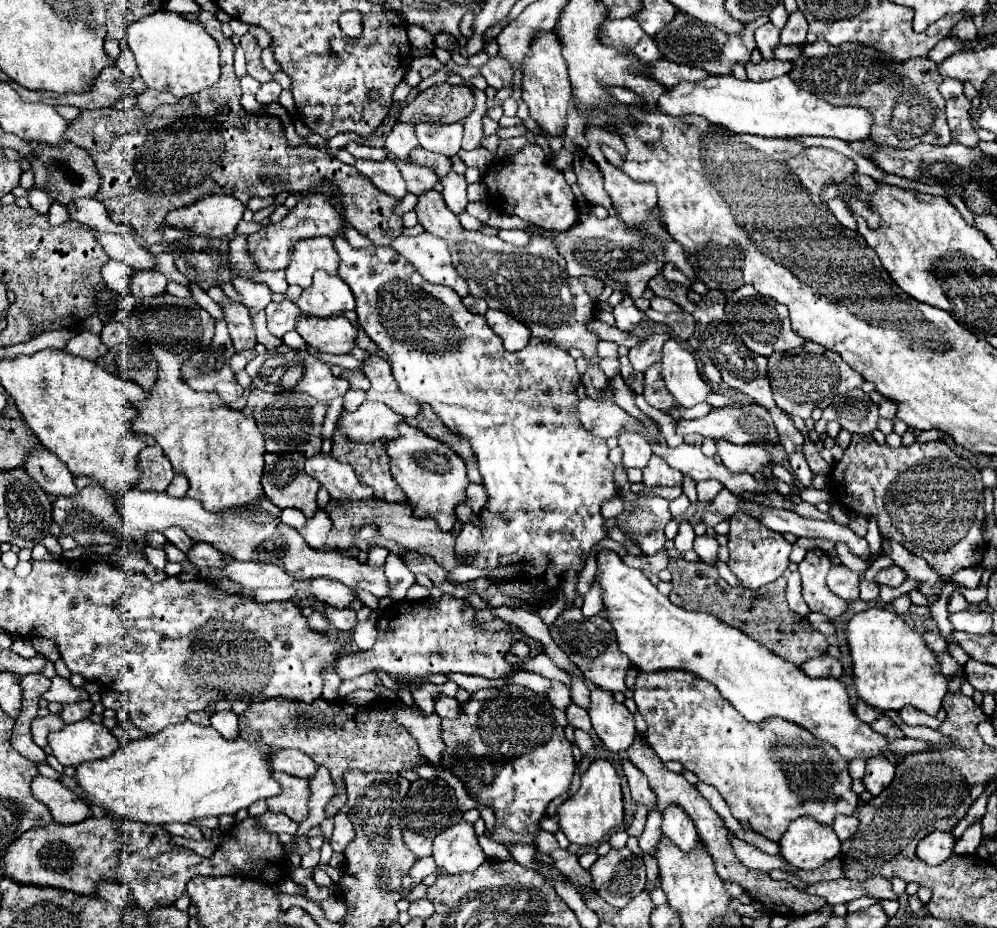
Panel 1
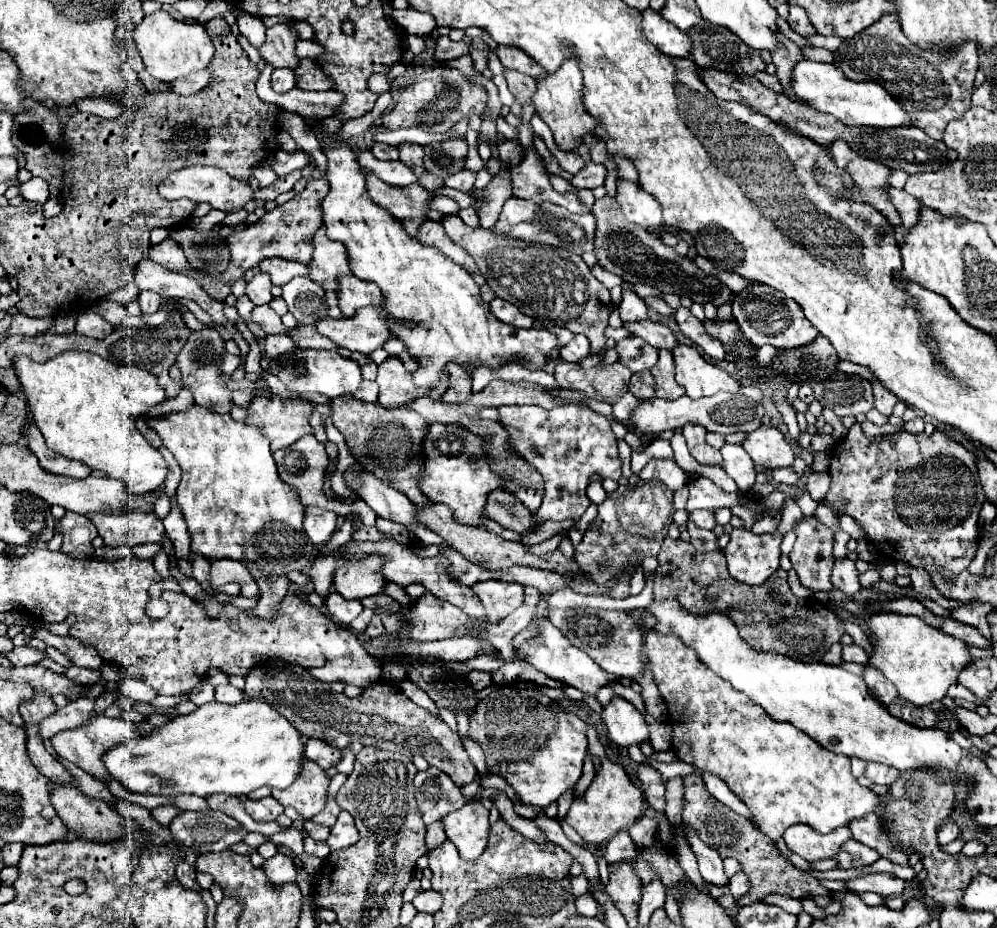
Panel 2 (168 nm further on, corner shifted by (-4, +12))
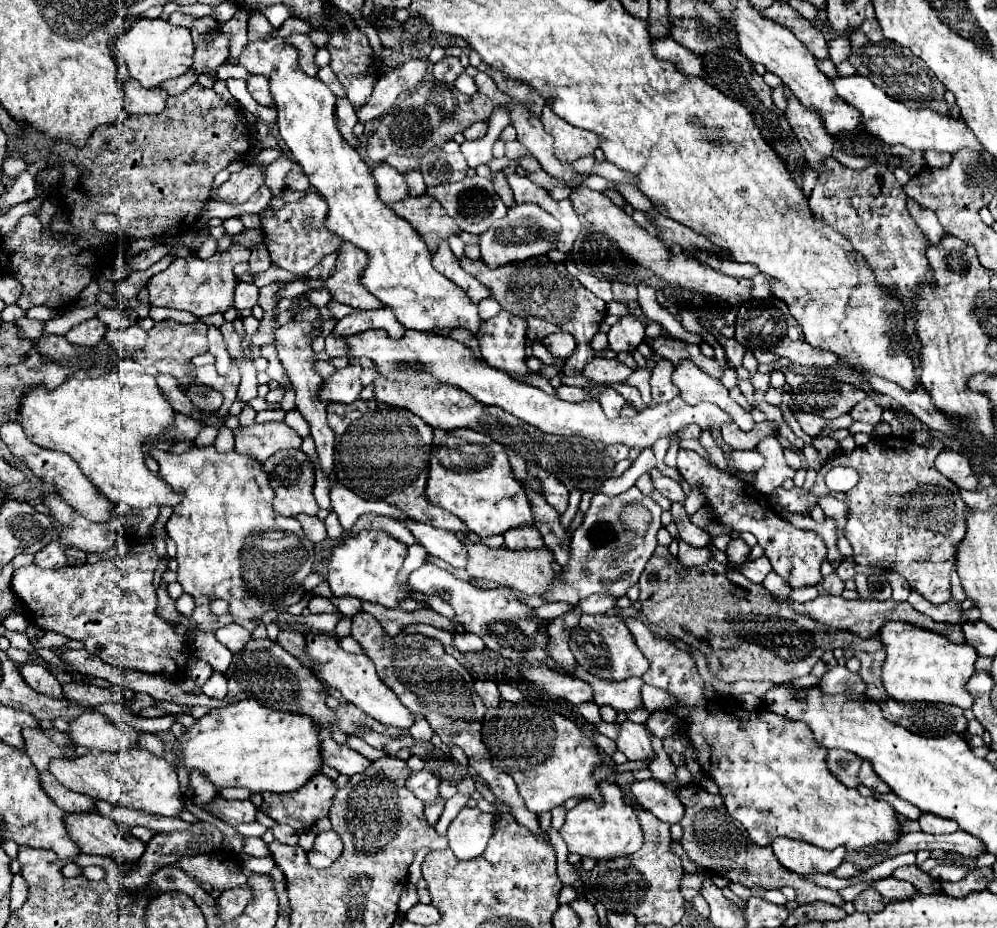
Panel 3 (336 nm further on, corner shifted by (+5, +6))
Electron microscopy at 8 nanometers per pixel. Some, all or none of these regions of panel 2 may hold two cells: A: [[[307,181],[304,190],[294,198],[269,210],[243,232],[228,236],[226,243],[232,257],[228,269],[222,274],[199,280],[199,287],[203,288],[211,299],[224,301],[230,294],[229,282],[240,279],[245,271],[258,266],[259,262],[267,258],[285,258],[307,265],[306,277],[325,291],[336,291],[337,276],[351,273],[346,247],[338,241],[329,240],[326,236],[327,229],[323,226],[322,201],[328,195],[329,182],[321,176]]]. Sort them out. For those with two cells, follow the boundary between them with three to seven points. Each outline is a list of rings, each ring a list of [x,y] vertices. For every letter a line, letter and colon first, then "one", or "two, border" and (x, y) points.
A: two, border (322, 224), (310, 238), (311, 250), (307, 265)

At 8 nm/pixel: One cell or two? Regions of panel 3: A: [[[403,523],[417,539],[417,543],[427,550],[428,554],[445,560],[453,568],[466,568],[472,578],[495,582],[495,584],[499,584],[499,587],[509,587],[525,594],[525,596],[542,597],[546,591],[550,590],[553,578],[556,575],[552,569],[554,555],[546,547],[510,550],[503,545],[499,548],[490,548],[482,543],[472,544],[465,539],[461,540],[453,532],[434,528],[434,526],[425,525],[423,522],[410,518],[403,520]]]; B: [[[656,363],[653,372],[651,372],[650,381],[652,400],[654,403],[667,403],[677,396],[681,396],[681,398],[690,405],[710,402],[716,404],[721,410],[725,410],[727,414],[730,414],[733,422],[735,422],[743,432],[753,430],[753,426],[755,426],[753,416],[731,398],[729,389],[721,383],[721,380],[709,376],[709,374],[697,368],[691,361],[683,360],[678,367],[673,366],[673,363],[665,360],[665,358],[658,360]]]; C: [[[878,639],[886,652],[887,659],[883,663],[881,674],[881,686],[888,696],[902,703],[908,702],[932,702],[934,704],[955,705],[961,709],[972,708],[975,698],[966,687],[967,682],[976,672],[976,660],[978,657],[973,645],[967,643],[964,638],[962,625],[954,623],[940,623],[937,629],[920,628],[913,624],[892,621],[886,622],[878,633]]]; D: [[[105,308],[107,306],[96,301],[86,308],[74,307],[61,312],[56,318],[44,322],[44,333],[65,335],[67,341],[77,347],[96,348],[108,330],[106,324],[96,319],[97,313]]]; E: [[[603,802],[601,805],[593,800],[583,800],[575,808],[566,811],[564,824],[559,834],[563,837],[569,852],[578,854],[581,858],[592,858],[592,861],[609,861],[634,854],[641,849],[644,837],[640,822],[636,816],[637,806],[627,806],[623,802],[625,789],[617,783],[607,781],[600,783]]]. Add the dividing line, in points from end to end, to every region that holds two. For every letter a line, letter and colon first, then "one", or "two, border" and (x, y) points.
A: two, border (462, 540), (462, 545), (467, 553), (466, 567)
B: two, border (676, 367), (672, 372), (671, 381), (680, 395)
C: two, border (938, 629), (953, 641), (965, 641)
D: two, border (95, 319), (90, 318), (77, 322), (63, 334)
E: one

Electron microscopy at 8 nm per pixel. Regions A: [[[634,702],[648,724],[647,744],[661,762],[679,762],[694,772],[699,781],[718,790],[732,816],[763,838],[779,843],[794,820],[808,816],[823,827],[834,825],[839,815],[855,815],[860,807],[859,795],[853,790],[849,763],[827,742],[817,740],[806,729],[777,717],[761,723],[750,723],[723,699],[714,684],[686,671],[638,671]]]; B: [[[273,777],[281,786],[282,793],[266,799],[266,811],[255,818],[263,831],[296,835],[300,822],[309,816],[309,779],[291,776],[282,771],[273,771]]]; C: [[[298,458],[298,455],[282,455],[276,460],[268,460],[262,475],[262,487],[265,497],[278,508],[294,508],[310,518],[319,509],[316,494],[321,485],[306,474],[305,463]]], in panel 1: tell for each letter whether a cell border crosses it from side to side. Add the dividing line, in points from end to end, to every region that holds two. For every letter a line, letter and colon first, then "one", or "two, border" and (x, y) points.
A: one
B: two, border (269, 811), (285, 813), (298, 823)
C: one

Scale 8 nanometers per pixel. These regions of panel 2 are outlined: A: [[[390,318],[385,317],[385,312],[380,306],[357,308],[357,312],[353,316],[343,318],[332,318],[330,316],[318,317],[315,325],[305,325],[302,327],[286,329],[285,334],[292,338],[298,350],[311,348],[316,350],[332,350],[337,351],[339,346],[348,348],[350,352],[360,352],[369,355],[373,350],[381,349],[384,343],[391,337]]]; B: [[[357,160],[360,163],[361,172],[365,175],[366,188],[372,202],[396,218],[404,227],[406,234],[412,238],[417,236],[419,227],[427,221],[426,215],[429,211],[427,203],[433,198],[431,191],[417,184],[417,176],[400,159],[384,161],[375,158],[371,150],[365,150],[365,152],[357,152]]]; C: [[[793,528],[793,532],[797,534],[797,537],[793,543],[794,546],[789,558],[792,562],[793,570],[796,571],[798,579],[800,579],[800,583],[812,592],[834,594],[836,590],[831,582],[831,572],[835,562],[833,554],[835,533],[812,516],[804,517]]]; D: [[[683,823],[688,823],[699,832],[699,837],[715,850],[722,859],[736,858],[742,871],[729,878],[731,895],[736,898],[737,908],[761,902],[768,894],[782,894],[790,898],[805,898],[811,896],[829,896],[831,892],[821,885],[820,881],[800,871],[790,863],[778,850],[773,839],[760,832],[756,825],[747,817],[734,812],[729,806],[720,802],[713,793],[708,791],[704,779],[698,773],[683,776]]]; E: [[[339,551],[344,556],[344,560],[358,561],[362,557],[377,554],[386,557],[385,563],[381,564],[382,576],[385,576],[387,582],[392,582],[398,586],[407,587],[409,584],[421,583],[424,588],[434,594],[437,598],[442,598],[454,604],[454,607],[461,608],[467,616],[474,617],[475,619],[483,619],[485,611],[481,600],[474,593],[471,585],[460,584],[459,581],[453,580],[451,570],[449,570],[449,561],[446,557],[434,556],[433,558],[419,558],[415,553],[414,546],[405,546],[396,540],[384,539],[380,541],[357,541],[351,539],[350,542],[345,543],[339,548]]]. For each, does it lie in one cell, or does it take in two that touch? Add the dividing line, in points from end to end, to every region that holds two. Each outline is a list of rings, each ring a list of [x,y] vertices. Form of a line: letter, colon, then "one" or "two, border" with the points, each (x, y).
A: two, border (315, 325), (315, 329), (319, 334), (328, 337), (338, 347)
B: two, border (361, 169), (366, 168), (385, 183), (395, 186), (416, 183)
C: one
D: two, border (742, 870), (750, 886), (747, 892), (737, 899)
E: one

